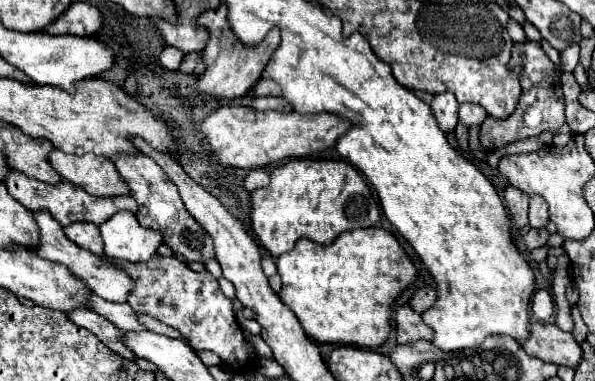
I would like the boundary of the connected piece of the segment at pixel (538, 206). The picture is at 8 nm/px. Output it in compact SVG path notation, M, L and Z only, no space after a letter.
M540 196L530 198L530 226L544 228L548 224L548 204Z

